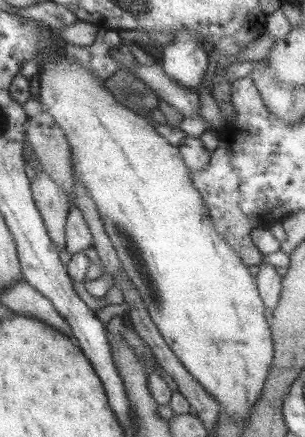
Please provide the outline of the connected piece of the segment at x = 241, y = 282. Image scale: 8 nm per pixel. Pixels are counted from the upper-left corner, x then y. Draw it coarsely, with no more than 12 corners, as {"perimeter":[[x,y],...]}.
{"perimeter":[[38,25],[39,103],[183,367],[240,421],[274,350],[180,148]]}

